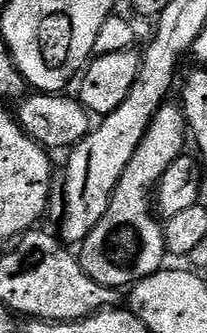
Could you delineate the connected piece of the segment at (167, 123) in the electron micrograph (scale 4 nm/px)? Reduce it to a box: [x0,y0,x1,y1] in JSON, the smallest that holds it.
[78,102,189,290]

